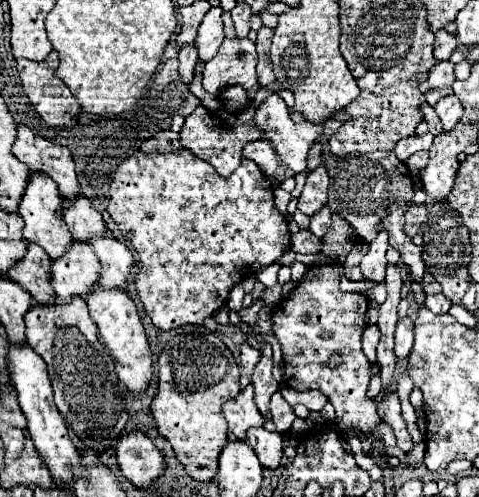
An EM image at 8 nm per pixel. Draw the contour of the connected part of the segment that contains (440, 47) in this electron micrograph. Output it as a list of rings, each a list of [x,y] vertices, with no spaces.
[[[445,29],[435,31],[435,51],[433,51],[433,55],[435,55],[435,59],[437,59],[437,61],[449,59],[449,57],[451,57],[451,53],[457,49],[457,45],[459,45],[457,35],[447,33]]]

